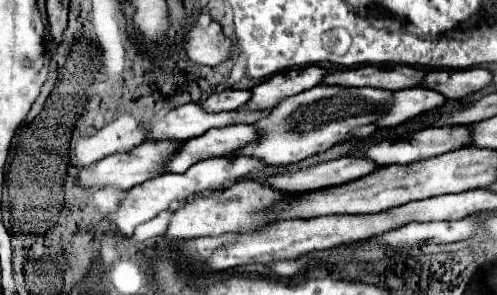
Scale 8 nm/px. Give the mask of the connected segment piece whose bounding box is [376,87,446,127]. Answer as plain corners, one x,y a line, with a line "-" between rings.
412,87
412,89
402,89
394,93
394,105
388,109
388,115
378,121
378,127
396,127
406,123
408,119
414,119
422,113
434,111
446,103
444,95
426,89
426,87

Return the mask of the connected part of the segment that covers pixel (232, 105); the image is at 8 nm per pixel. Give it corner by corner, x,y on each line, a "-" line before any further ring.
226,89
226,91
222,91
222,93
210,95
210,97
202,103
202,107
204,107
206,111
212,111
212,113
218,113
218,111
234,111
234,109
244,107
248,101
250,101
250,91

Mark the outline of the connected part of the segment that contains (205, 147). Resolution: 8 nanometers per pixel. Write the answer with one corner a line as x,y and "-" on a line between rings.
232,125
222,129
210,129
208,133
188,139
180,151
168,161
170,173
184,173
198,161
210,157
228,157
258,141
258,131
254,125

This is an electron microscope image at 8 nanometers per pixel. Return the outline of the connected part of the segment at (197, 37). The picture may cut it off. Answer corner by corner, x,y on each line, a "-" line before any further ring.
212,21
206,29
196,25
186,37
186,55
200,65
218,65
226,61
226,57
220,53
220,39
222,27
216,21

